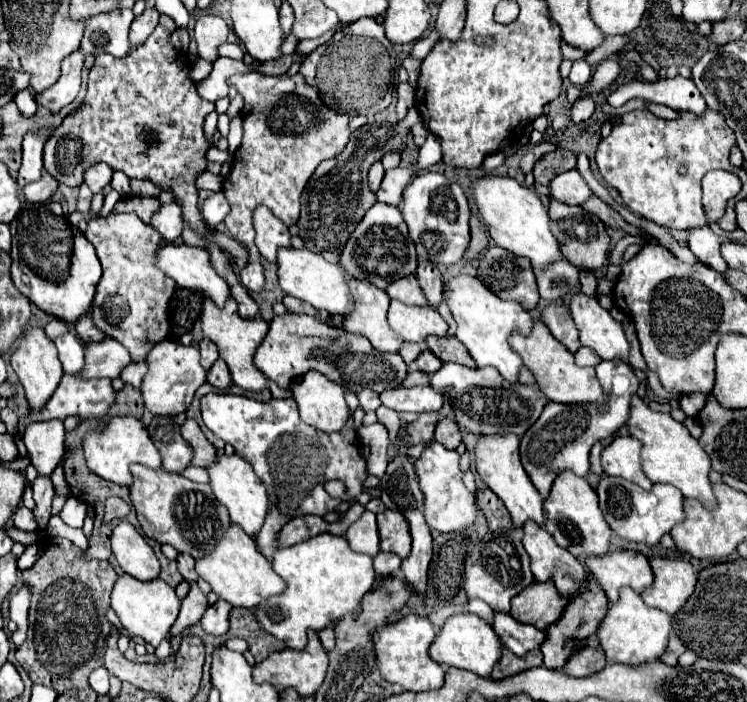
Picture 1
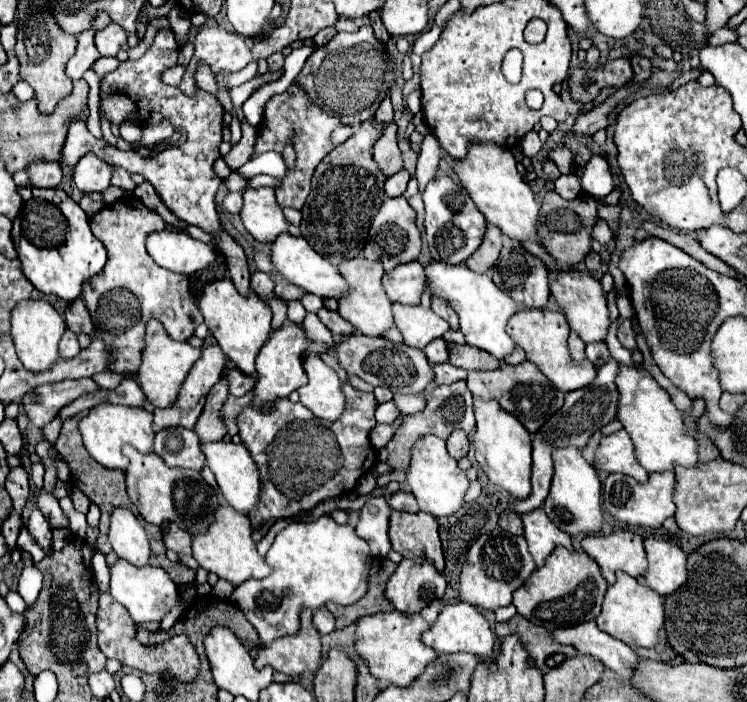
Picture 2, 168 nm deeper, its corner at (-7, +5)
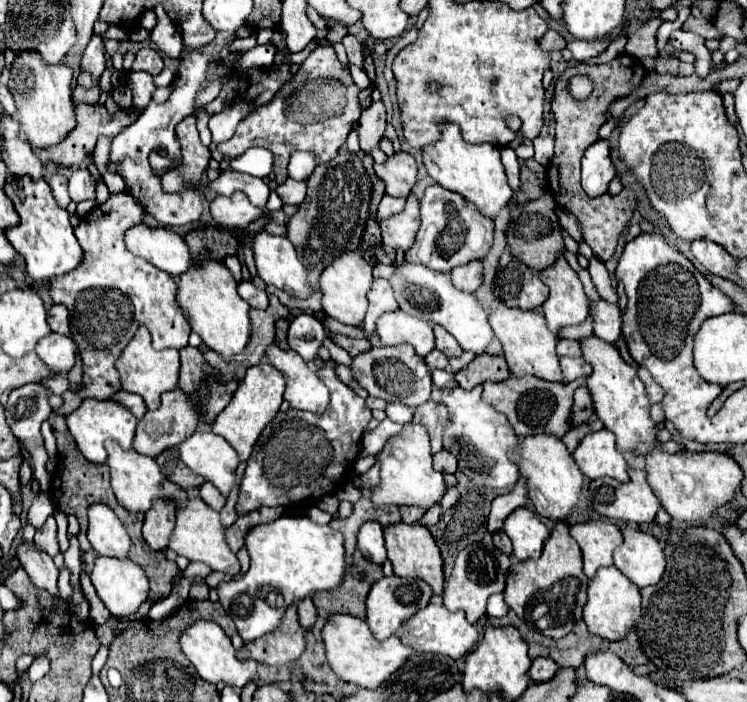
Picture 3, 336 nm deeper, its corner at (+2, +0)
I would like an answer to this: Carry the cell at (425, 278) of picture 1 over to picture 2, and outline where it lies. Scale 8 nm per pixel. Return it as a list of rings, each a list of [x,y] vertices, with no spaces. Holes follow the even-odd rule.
[[[431,300],[431,308],[437,312],[437,316],[441,316],[443,320],[447,320],[449,322],[449,326],[451,326],[451,330],[459,330],[459,320],[457,320],[457,316],[455,316],[455,312],[447,306],[447,304],[443,304],[441,300]]]

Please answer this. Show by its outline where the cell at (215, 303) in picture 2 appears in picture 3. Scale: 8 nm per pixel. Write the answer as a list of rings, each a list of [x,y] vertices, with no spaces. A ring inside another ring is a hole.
[[[202,261],[200,265],[192,265],[190,271],[182,273],[178,279],[178,305],[202,341],[216,351],[226,361],[232,361],[238,353],[242,353],[252,335],[250,321],[250,305],[238,295],[238,285],[228,273],[228,269],[218,261]]]

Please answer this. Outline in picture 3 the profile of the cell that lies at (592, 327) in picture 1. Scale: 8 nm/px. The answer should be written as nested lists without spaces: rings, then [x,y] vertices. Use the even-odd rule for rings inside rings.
[[[558,257],[554,265],[540,271],[540,279],[550,287],[550,295],[544,301],[544,317],[552,333],[560,333],[564,327],[580,325],[588,317],[588,297],[578,273]]]

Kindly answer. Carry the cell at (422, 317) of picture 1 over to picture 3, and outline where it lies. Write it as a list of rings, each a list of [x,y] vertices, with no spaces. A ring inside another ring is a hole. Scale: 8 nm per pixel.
[[[404,311],[384,313],[376,323],[376,331],[380,335],[382,347],[408,343],[408,345],[414,345],[420,357],[428,355],[434,349],[432,325]]]

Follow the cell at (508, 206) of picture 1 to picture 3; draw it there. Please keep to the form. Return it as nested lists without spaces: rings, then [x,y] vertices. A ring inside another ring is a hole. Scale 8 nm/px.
[[[452,123],[444,125],[440,141],[436,145],[428,145],[426,149],[422,149],[422,153],[424,153],[424,165],[428,175],[444,189],[460,193],[462,197],[466,197],[466,201],[474,203],[484,217],[494,219],[500,207],[504,207],[514,195],[514,191],[508,185],[504,167],[500,163],[500,149],[496,149],[490,143],[480,143],[480,145],[466,143],[462,139],[458,125]]]

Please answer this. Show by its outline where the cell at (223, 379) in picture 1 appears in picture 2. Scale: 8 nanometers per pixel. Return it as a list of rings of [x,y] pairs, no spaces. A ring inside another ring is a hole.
[[[233,368],[229,372],[229,392],[233,396],[245,396],[253,386],[255,386],[253,376],[247,376],[247,374],[239,372],[237,368]]]

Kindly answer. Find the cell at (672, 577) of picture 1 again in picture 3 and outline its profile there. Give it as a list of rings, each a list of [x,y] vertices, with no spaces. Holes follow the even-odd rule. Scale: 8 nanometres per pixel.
[[[624,529],[622,533],[624,543],[614,551],[614,565],[640,589],[656,585],[666,567],[662,545],[636,529]]]

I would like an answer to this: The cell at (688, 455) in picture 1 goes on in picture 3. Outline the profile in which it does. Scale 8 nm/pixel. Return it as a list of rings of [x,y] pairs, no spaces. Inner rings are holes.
[[[596,335],[582,339],[580,343],[584,351],[582,357],[594,367],[592,375],[588,377],[588,389],[592,393],[596,415],[604,423],[604,427],[616,435],[616,449],[624,455],[634,457],[646,457],[654,451],[662,451],[656,423],[650,417],[652,403],[644,383],[636,375],[636,369],[620,357],[614,345],[598,339]]]

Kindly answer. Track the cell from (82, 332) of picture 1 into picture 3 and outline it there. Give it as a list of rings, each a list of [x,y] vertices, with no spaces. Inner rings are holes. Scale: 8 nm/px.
[[[52,305],[48,311],[48,325],[54,333],[70,335],[70,313],[64,305]]]

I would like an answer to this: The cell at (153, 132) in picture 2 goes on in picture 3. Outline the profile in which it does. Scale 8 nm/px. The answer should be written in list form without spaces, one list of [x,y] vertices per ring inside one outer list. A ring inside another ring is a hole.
[[[266,43],[266,45],[256,45],[244,53],[228,53],[226,59],[222,57],[210,57],[198,49],[188,49],[184,53],[184,57],[180,59],[180,67],[178,73],[172,81],[172,93],[168,97],[168,101],[164,103],[156,103],[152,101],[146,111],[130,125],[126,127],[122,133],[118,133],[112,141],[112,151],[110,151],[110,161],[118,165],[118,173],[124,177],[126,185],[130,185],[134,199],[146,209],[146,213],[154,215],[156,221],[164,223],[164,225],[188,225],[200,219],[202,215],[202,203],[200,203],[200,195],[192,189],[184,189],[180,193],[164,193],[158,181],[158,175],[152,171],[150,163],[148,163],[148,155],[152,151],[164,149],[168,157],[172,157],[174,161],[180,159],[180,143],[176,139],[174,127],[186,117],[194,113],[194,103],[196,103],[196,95],[198,91],[206,85],[206,83],[214,83],[220,79],[220,69],[224,71],[232,71],[232,69],[250,69],[250,67],[270,67],[274,63],[274,45]]]

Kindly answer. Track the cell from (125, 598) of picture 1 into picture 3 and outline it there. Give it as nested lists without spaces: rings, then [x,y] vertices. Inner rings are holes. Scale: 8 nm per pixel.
[[[98,557],[96,565],[90,573],[92,585],[96,587],[98,597],[102,599],[104,607],[114,615],[114,617],[130,617],[134,615],[140,605],[148,599],[148,577],[142,571],[142,567],[138,567],[136,563],[132,563],[130,559],[116,559],[116,557]]]

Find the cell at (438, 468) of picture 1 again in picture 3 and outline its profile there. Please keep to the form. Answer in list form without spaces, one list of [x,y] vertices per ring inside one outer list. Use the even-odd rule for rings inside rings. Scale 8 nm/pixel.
[[[404,425],[404,429],[392,437],[382,453],[380,453],[380,485],[374,487],[372,491],[372,501],[378,505],[394,503],[394,505],[414,505],[422,509],[430,509],[438,505],[446,493],[444,485],[444,475],[434,471],[432,467],[432,451],[430,451],[430,441],[428,433],[422,425]]]

